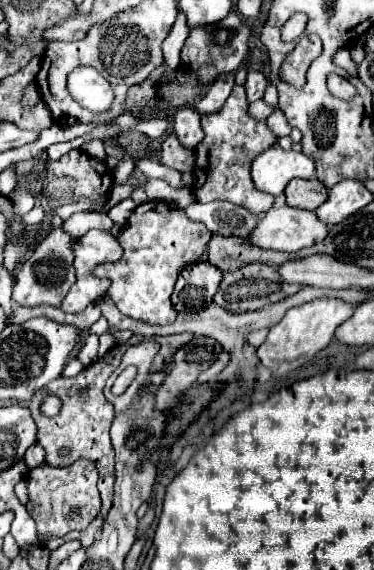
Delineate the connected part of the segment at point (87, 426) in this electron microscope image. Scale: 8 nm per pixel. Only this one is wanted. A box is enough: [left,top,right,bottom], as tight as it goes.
[23,341,131,551]

